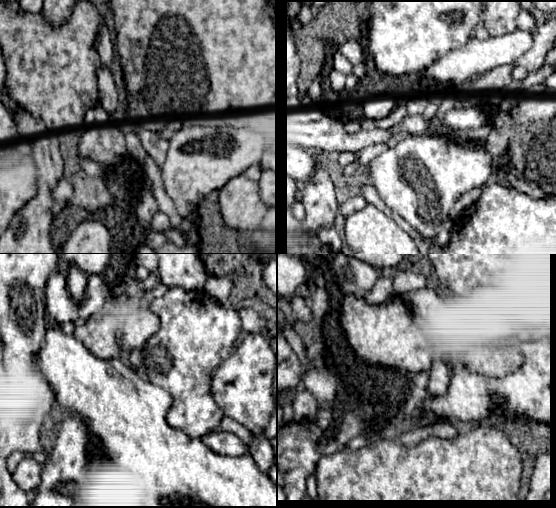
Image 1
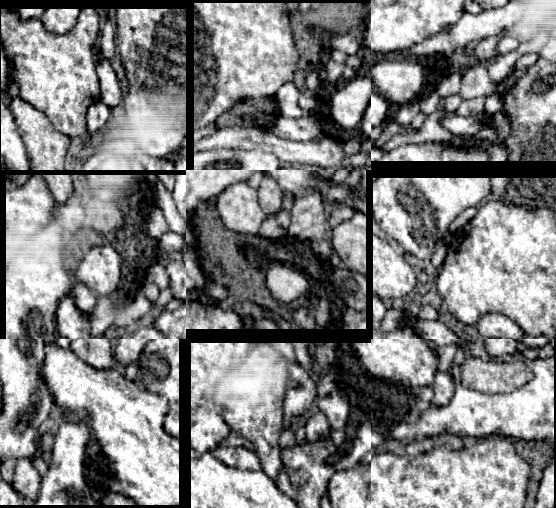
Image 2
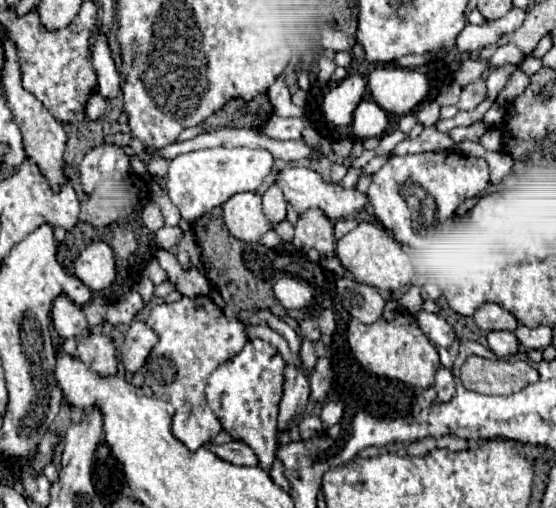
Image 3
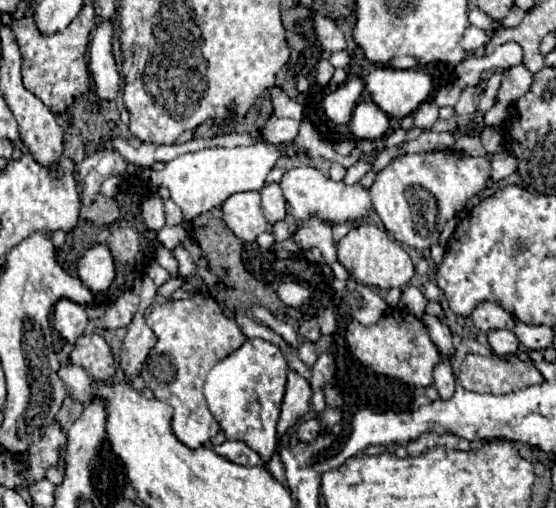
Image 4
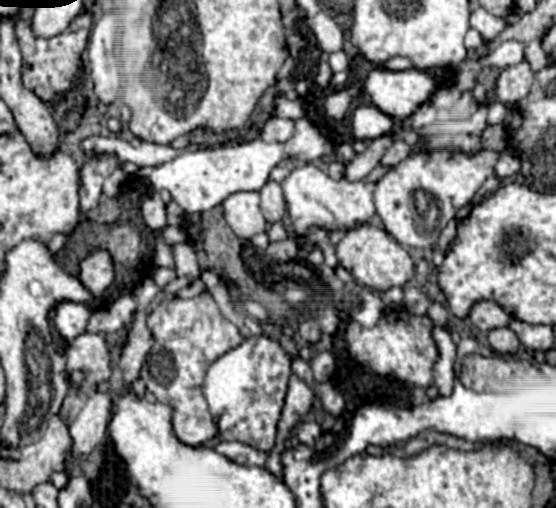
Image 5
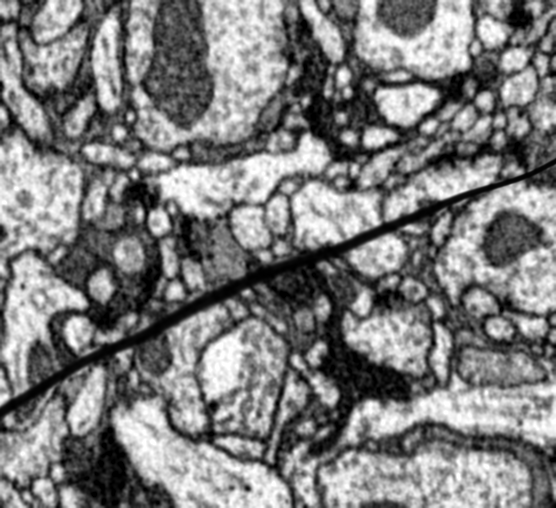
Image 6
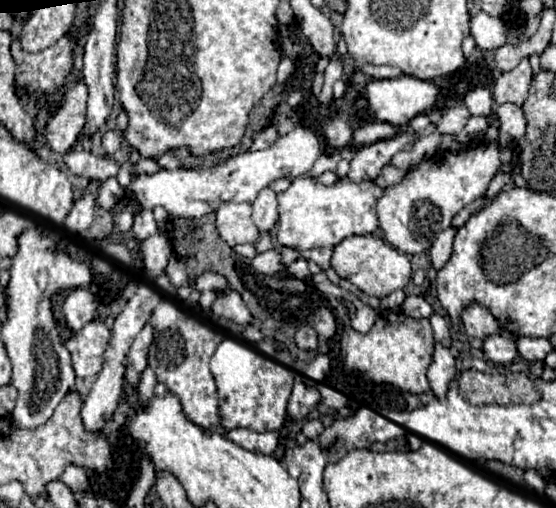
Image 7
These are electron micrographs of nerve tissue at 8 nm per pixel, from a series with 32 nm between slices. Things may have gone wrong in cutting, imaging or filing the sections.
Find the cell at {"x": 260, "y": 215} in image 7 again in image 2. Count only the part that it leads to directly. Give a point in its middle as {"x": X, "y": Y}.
{"x": 270, "y": 192}

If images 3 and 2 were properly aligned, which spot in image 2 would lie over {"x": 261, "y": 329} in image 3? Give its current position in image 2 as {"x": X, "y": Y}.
{"x": 256, "y": 319}

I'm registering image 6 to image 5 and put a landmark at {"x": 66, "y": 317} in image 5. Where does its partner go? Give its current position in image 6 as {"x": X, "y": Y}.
{"x": 71, "y": 328}

